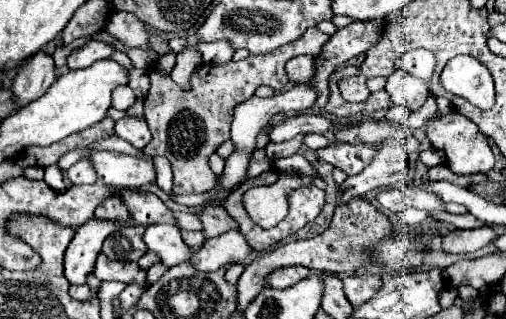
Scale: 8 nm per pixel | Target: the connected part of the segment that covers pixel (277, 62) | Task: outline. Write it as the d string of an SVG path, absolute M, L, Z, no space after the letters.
M316 26L306 30L302 38L294 40L292 44L280 46L278 50L264 54L264 56L248 56L240 62L228 64L202 64L190 76L190 88L180 88L170 74L156 70L152 62L148 66L150 76L150 90L144 98L144 118L150 126L152 140L144 148L144 154L164 156L172 164L174 172L174 194L202 194L210 190L216 182L216 174L208 166L208 158L216 152L216 148L230 138L230 124L232 124L232 110L236 104L248 100L254 90L262 84L272 86L274 90L282 90L288 84L286 76L286 62L298 54L316 56L324 42L330 36L320 32Z

